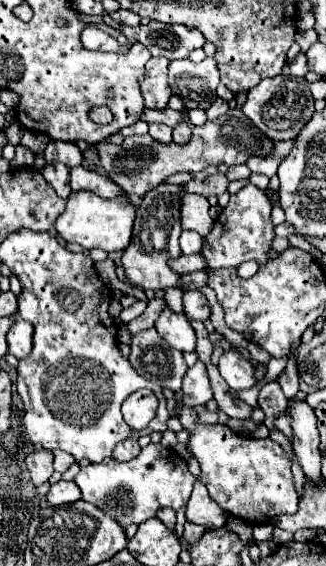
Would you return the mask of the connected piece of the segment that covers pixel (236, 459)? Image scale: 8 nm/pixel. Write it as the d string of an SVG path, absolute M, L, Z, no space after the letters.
M175 393L179 421L189 431L189 451L201 465L199 479L207 485L211 499L229 515L243 521L271 523L281 513L295 513L299 497L293 483L291 459L285 449L271 439L253 439L233 433L227 425L197 421L193 407L181 405L183 393Z

